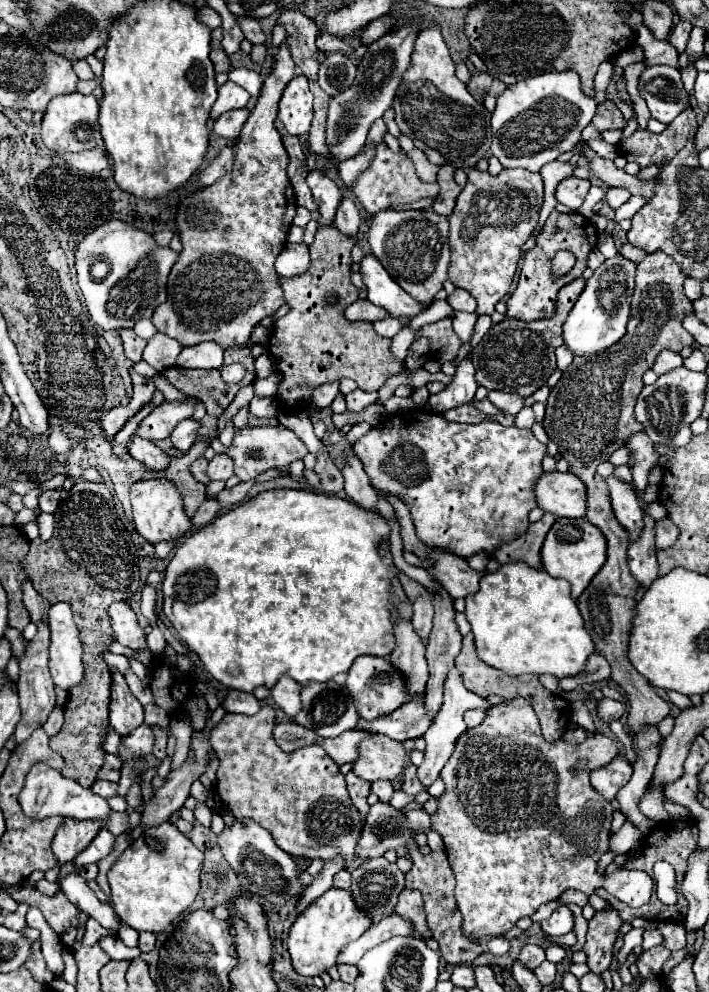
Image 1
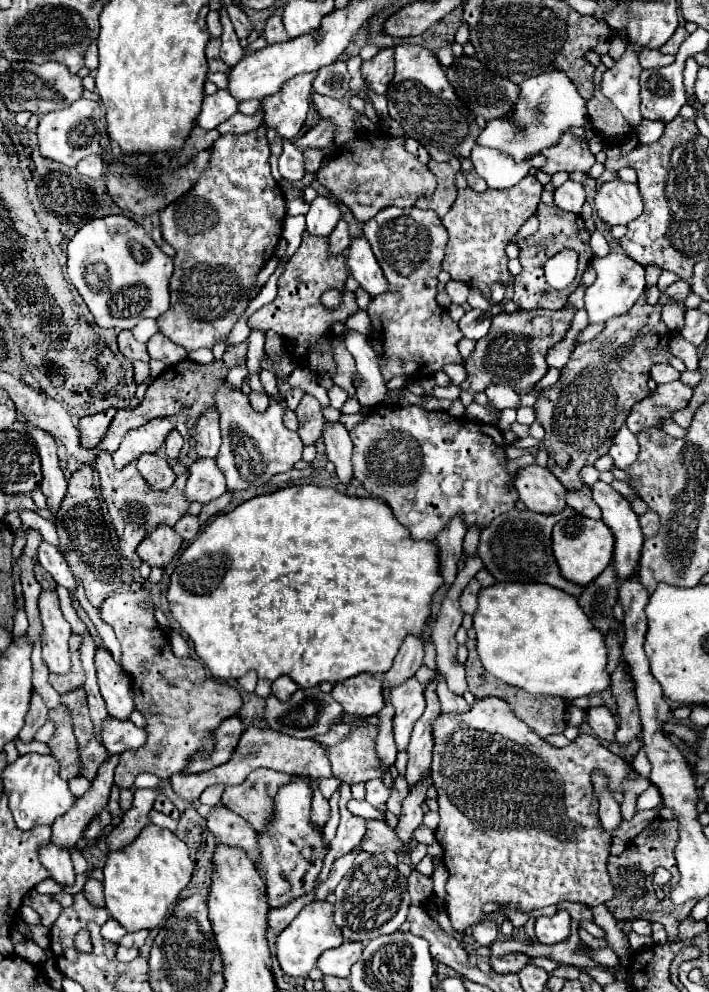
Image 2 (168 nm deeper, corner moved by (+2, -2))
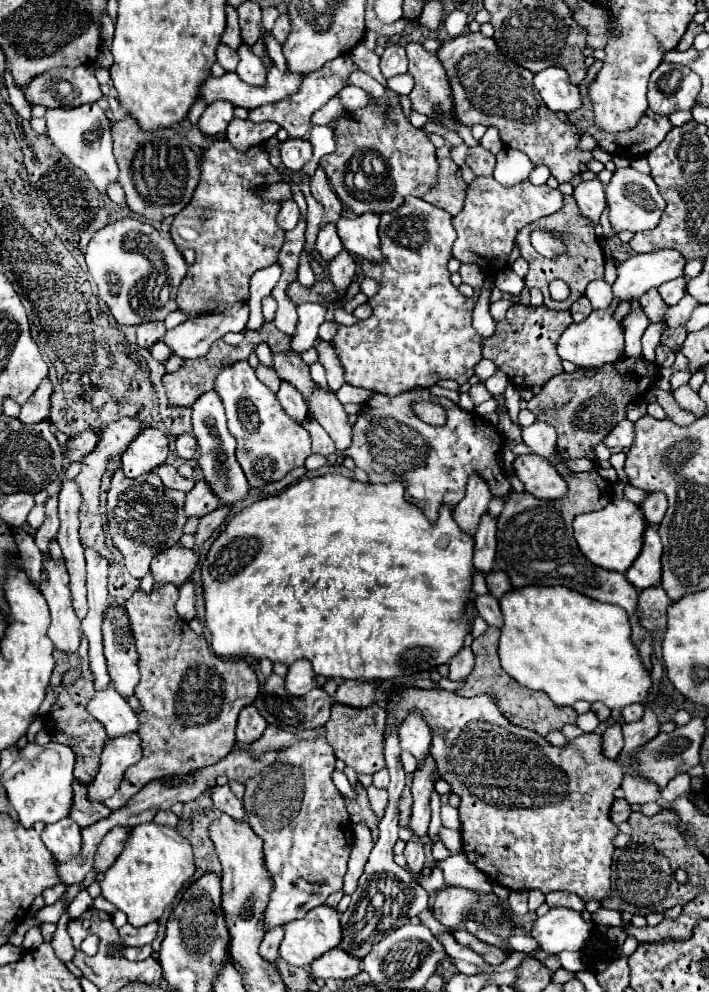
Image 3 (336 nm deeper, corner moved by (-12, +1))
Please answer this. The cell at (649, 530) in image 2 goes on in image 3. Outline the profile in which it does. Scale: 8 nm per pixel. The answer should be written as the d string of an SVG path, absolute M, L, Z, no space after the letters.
M656 492L656 494L648 494L648 498L642 502L642 512L644 512L644 518L652 524L652 526L658 526L666 514L666 496L662 492Z

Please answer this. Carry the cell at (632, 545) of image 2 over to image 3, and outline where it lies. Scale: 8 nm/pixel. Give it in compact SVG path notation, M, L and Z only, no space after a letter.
M648 524L644 530L644 544L640 556L634 560L634 564L626 570L628 582L636 590L644 590L650 586L656 586L660 582L660 556L662 556L662 542L658 532Z

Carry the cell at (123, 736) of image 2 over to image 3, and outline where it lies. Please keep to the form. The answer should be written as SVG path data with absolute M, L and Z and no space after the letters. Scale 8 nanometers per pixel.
M114 688L96 692L94 698L88 702L88 712L104 724L110 738L138 732L140 716Z

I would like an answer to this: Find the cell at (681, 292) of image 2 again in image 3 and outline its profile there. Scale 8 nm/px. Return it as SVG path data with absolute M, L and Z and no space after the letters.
M682 276L682 278L676 278L674 282L662 284L662 286L658 288L662 300L664 300L666 304L670 304L670 306L678 304L678 302L682 300L682 296L686 294L686 282L688 282L688 280Z

